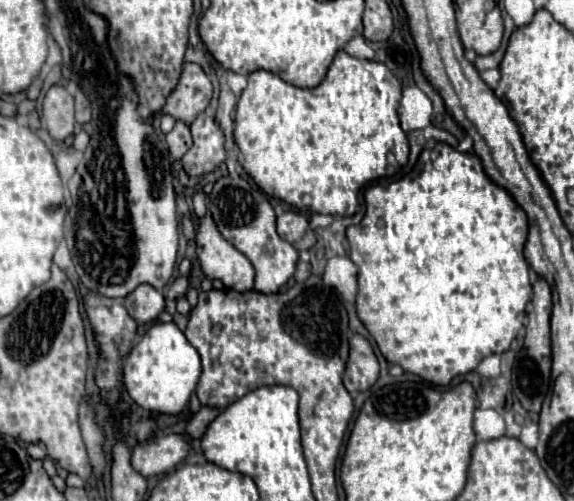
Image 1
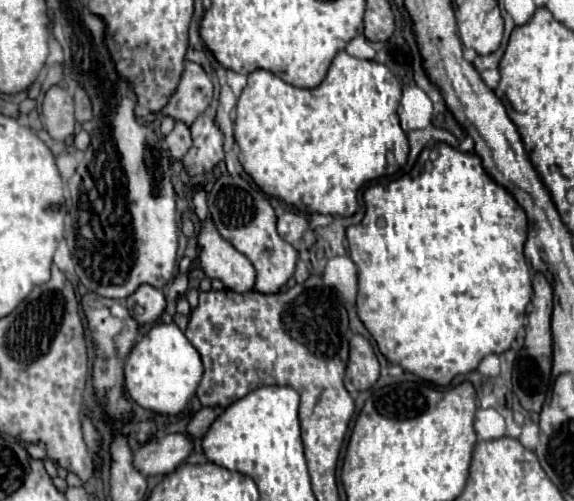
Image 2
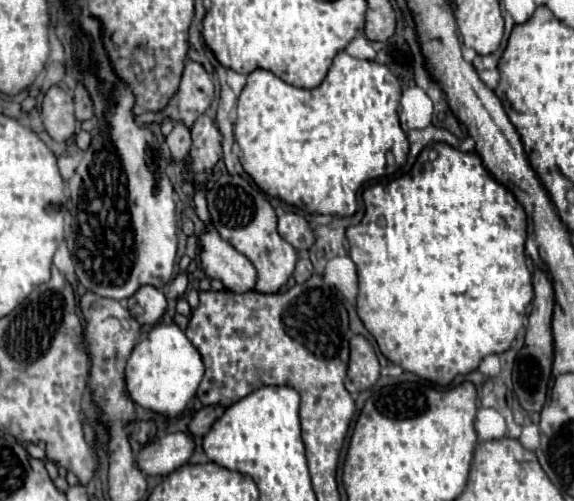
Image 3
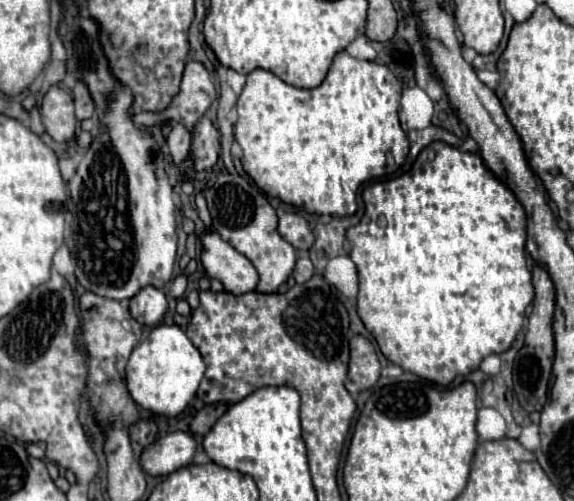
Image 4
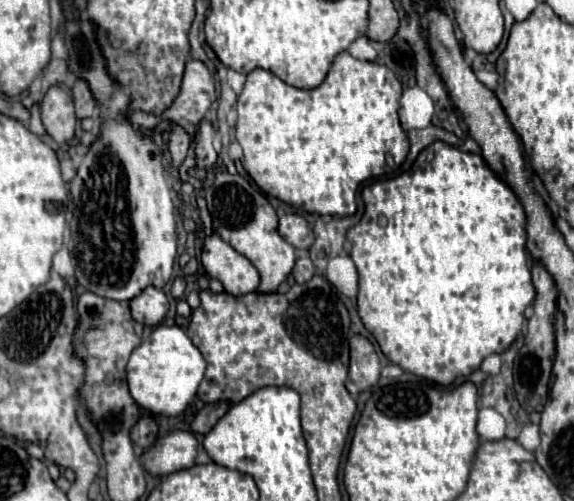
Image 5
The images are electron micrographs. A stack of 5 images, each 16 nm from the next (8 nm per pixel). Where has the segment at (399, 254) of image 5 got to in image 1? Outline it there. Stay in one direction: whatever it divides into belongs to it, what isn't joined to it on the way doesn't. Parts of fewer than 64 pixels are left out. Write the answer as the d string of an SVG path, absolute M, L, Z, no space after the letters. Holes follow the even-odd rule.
M432 142L422 150L422 154L410 174L406 174L404 178L400 178L396 182L390 182L388 186L380 186L380 184L370 186L364 192L364 200L366 200L366 214L358 226L350 226L346 230L346 238L350 244L350 260L358 266L356 314L362 320L362 324L368 328L372 338L376 340L382 356L390 364L398 364L406 372L412 372L430 384L446 386L454 376L472 372L484 356L506 352L510 348L510 342L516 338L518 330L522 328L522 320L526 314L526 302L530 300L530 294L532 294L530 268L522 254L524 242L528 236L528 218L526 218L526 212L512 200L512 196L508 196L508 192L504 192L504 188L500 188L500 186L492 184L492 180L488 180L480 158L476 154L462 154L444 142Z

